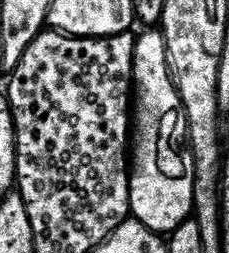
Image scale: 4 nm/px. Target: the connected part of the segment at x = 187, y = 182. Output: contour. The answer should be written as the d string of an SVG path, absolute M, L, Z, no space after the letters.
M146 28L141 35L140 33L134 39L134 72L132 75L132 161L128 166L128 173L130 175L130 214L137 218L138 221L143 222L148 229L155 232L169 232L175 230L176 227L184 221L184 219L191 217L194 208L194 163L187 151L177 142L178 130L174 127L174 122L178 124L185 123L186 114L182 110L182 101L178 95L178 89L172 84L170 73L166 67L166 49L164 48L164 40L162 39L161 29Z

